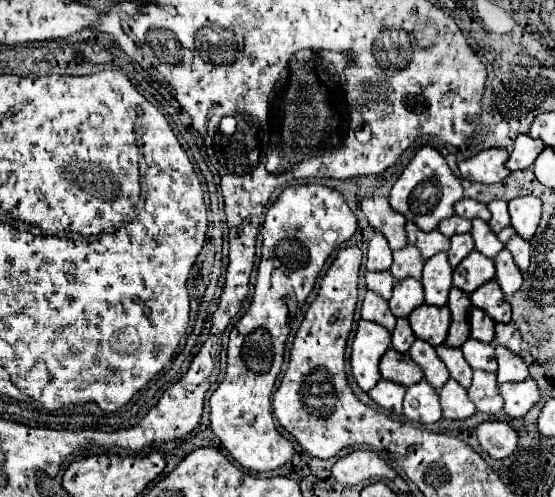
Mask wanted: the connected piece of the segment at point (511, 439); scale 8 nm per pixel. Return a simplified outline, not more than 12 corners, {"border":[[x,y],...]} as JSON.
{"border":[[506,421],[476,427],[480,447],[492,459],[506,459],[518,433]]}

